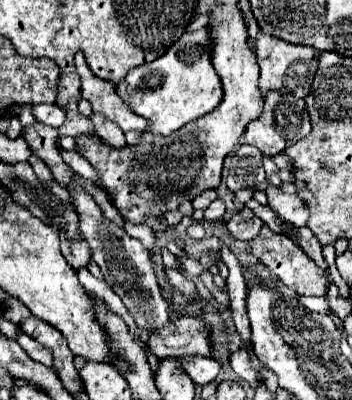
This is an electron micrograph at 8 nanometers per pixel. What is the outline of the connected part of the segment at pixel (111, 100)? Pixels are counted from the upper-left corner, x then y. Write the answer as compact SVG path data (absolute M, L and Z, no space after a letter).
M76 55L76 71L82 77L82 97L92 103L92 109L102 113L106 119L114 121L122 131L148 131L148 121L138 117L118 95L116 85L104 79L98 79L84 61L84 55Z

